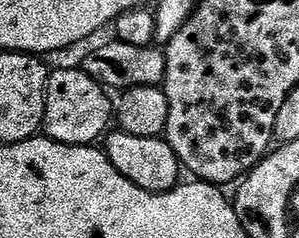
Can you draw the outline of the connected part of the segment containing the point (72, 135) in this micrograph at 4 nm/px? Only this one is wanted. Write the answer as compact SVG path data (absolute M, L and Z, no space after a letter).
M81 67L75 69L54 69L48 79L46 88L46 102L44 103L44 119L42 129L51 141L59 141L65 145L94 145L111 128L112 125L112 97L99 81L92 79Z

